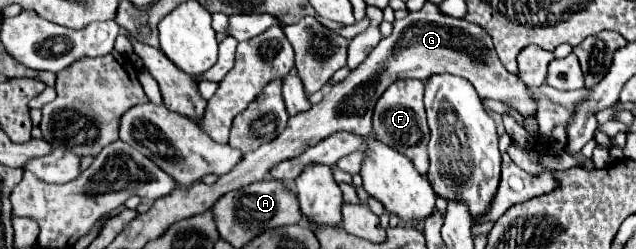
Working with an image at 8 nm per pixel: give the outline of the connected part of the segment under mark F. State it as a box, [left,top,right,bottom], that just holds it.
[373,79,429,175]

